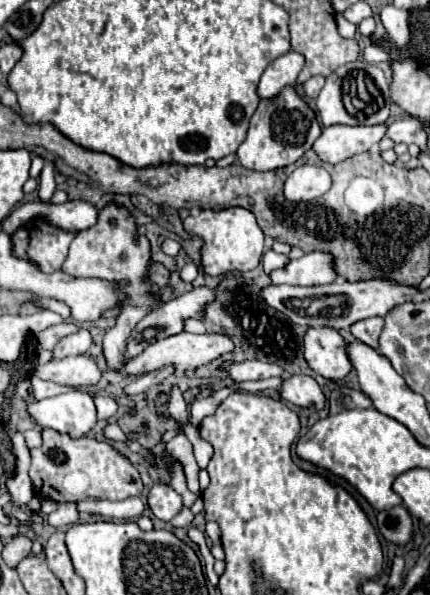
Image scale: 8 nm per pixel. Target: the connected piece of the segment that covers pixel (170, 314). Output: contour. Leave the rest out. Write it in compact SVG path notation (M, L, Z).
M195 288L159 308L153 308L129 334L123 362L127 364L129 360L137 358L149 344L179 334L183 330L185 318L201 320L201 308L209 300L213 300L213 290Z

